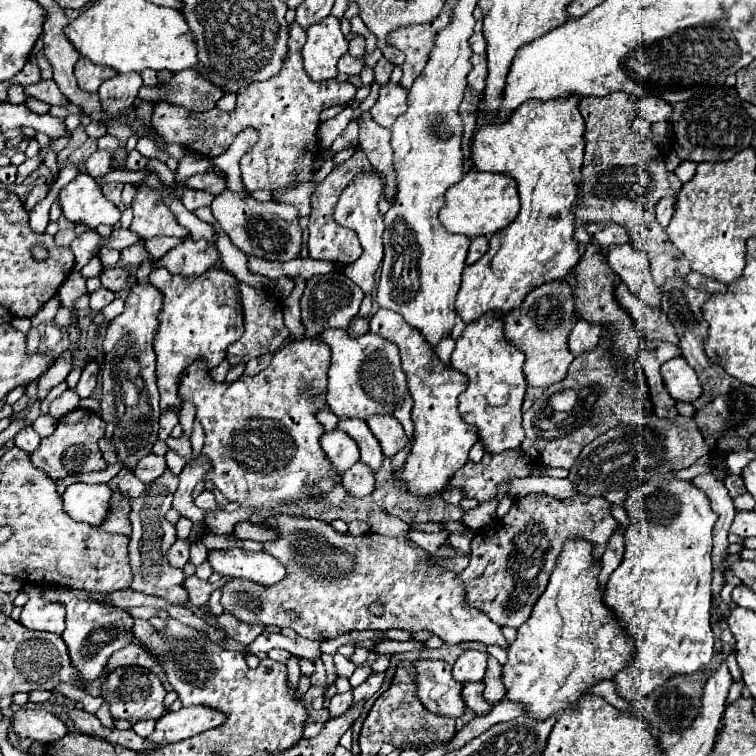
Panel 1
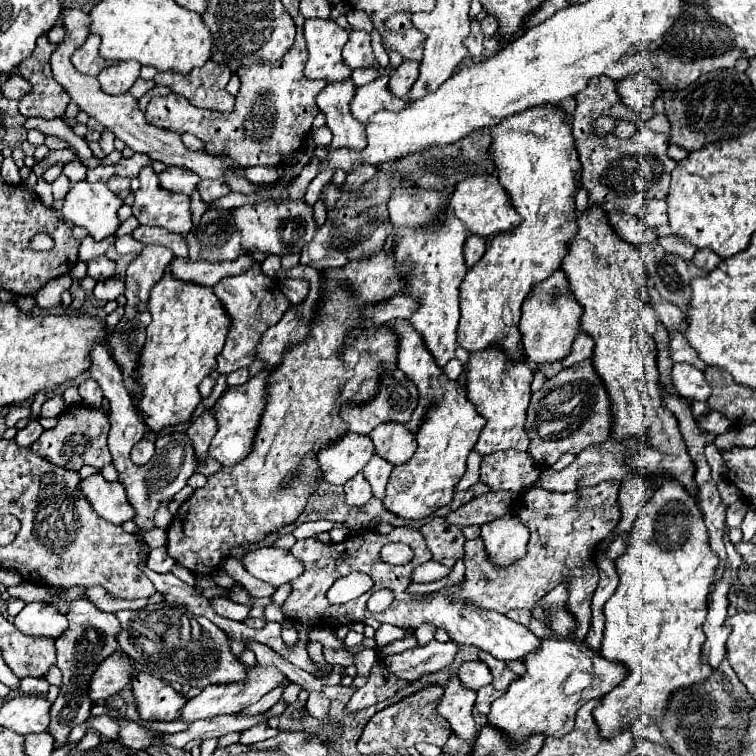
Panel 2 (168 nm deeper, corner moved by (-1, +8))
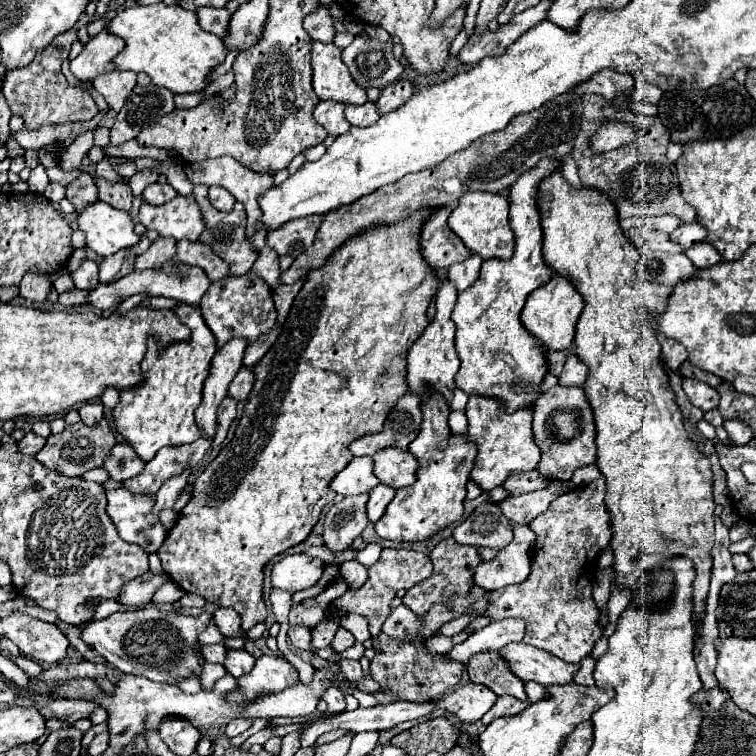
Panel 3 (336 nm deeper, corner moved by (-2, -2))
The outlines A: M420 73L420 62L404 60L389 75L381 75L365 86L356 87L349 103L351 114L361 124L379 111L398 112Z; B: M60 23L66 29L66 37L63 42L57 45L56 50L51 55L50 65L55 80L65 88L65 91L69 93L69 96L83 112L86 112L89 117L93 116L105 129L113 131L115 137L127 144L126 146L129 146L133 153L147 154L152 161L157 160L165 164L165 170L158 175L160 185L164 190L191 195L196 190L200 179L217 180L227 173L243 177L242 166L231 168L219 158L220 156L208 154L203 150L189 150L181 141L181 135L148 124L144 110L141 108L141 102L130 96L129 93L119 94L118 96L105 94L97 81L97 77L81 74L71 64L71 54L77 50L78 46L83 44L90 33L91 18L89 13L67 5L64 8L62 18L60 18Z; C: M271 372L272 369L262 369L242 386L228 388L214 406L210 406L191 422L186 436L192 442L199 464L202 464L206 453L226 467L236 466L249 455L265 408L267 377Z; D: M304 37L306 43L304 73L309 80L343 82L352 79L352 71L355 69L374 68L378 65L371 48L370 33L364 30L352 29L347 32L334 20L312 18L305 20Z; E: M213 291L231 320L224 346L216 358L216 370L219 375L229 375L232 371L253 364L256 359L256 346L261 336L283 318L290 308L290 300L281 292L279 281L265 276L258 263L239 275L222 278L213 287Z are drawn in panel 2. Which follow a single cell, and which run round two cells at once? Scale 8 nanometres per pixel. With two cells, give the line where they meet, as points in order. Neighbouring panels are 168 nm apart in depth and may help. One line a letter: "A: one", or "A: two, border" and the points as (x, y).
A: two, border (388, 75), (388, 82), (386, 84), (388, 89), (397, 97), (404, 99)
B: two, border (166, 167), (175, 165), (190, 169), (200, 178)
C: two, border (214, 406), (213, 412), (217, 422), (217, 430), (210, 441), (207, 453)
D: two, border (348, 32), (348, 38), (342, 48), (341, 57), (351, 71)
E: one

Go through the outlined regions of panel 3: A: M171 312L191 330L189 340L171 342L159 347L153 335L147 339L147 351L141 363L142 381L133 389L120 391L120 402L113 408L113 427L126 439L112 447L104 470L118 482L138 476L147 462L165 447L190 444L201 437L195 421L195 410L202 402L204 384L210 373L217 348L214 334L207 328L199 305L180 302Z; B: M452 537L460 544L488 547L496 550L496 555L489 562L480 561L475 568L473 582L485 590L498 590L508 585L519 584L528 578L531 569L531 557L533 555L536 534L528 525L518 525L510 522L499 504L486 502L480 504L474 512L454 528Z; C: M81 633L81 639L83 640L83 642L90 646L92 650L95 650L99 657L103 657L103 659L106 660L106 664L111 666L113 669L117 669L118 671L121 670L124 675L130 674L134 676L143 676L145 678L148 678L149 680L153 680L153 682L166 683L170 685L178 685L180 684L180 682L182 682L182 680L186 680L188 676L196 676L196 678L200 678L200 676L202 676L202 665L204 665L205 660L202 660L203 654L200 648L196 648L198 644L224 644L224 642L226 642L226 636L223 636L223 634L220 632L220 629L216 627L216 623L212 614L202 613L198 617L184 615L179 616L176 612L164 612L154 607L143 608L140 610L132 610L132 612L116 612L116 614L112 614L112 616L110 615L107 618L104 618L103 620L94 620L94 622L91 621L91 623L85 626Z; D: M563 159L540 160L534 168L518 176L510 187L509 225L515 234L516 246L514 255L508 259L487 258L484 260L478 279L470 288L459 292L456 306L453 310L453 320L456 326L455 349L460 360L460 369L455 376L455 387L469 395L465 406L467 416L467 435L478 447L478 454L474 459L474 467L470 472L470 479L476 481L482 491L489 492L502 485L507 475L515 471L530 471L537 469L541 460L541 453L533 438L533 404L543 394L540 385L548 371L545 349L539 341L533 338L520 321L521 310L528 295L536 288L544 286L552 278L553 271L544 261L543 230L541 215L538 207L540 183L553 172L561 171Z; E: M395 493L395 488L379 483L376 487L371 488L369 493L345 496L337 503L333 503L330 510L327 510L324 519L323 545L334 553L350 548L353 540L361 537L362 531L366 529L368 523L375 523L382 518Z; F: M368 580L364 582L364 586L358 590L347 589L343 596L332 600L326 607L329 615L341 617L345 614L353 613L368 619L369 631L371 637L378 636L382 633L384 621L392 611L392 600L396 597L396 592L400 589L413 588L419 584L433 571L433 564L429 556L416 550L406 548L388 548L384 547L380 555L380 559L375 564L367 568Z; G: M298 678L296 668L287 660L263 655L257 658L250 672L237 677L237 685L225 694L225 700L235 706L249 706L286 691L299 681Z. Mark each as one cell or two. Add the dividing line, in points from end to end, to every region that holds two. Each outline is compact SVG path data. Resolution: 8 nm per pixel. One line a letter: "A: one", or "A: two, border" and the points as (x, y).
A: two, border (124, 442), (135, 452), (146, 463)
B: two, border (513, 524), (512, 538), (496, 551)
C: two, border (212, 617), (198, 637), (199, 643)
D: two, border (469, 395), (481, 394), (496, 397), (510, 410), (525, 405), (532, 407)
E: two, border (369, 493), (366, 503), (366, 515), (369, 522)
F: one
G: one

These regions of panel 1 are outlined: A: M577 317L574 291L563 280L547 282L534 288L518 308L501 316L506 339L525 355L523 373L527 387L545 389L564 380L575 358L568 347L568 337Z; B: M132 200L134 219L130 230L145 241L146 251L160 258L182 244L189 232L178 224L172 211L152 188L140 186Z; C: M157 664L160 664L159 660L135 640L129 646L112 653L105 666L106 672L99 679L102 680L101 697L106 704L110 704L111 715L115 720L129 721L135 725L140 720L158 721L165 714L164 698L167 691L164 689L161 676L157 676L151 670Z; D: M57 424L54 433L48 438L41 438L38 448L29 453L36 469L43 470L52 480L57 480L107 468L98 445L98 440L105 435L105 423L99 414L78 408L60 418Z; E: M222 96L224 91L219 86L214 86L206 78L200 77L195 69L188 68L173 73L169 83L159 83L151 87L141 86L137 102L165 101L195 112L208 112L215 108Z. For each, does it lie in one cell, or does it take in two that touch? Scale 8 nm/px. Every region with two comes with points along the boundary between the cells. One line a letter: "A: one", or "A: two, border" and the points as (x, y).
A: one
B: two, border (182, 239), (175, 236), (161, 235), (148, 238), (145, 241)
C: two, border (150, 669), (133, 664), (120, 665), (106, 672)
D: one
E: one

